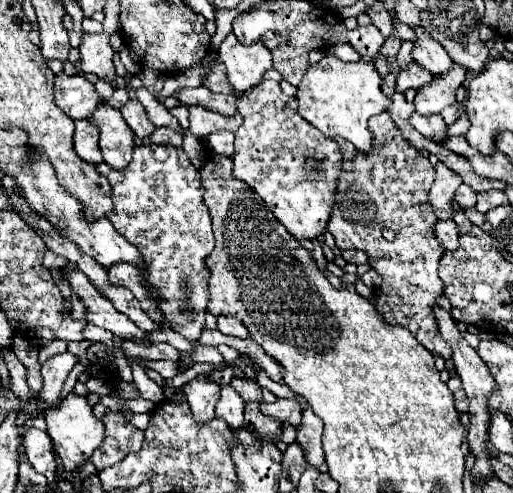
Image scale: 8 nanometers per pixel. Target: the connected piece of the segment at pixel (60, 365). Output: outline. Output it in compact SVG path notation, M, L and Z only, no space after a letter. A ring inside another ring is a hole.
M63 352L63 354L55 354L51 356L43 368L41 368L41 374L43 374L43 390L39 394L39 402L47 402L49 408L53 406L59 406L59 392L61 392L61 386L67 378L67 374L71 372L71 368L79 362L79 358L71 352Z

